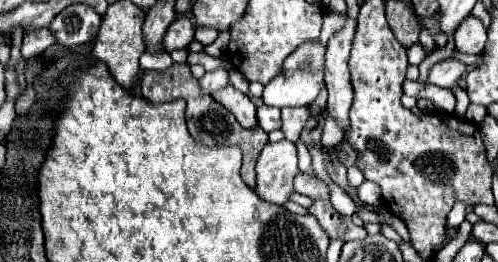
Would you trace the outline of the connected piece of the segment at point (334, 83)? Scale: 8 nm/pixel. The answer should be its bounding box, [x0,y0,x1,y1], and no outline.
[325,18,355,134]

